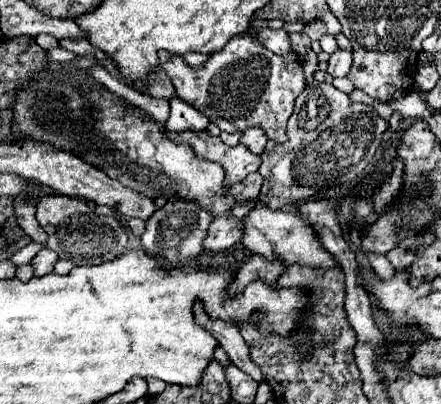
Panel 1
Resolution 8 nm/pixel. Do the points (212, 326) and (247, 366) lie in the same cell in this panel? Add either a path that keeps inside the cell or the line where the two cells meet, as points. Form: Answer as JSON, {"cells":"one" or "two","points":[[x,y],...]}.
{"cells":"one","points":[[225,332]]}

